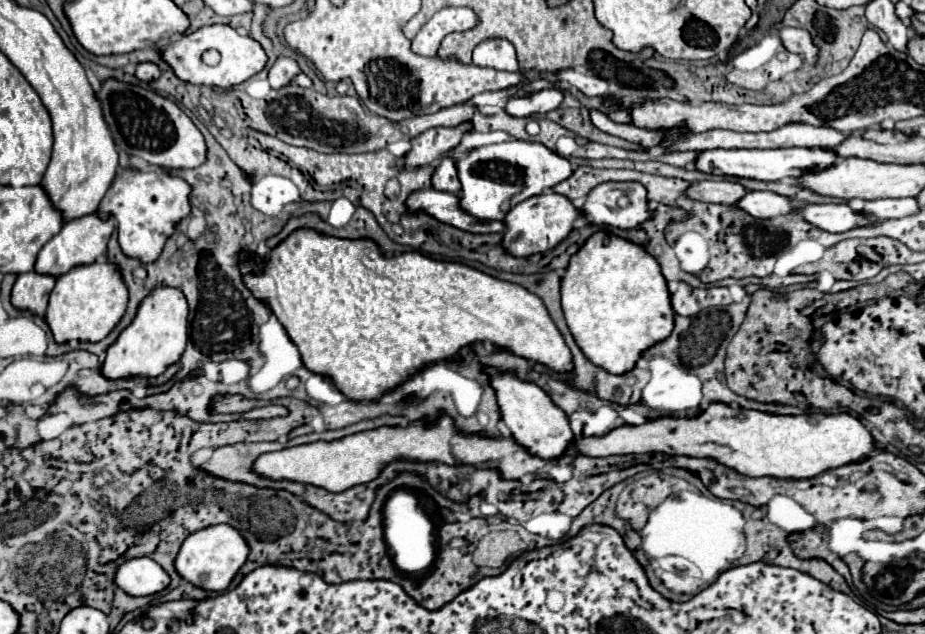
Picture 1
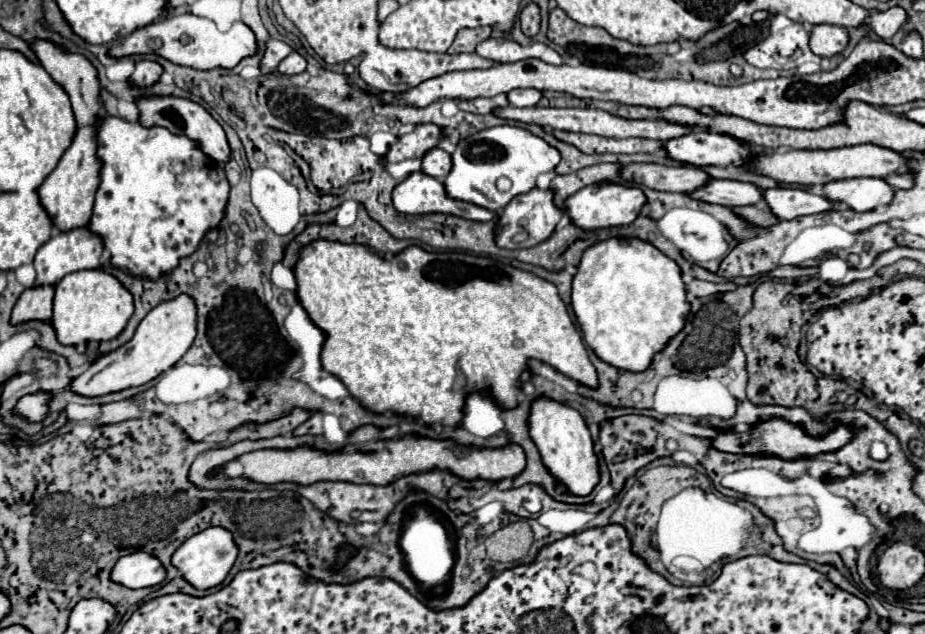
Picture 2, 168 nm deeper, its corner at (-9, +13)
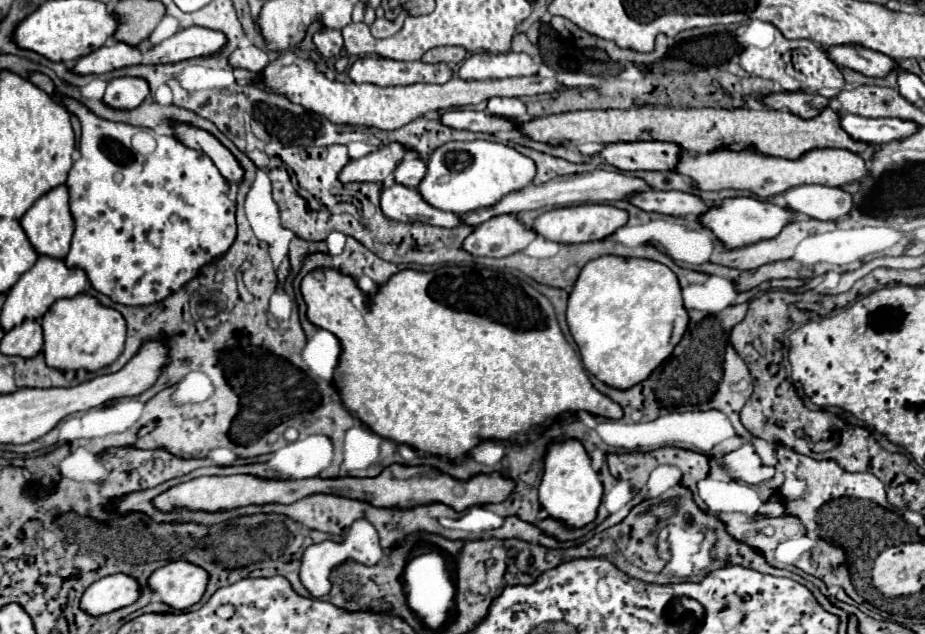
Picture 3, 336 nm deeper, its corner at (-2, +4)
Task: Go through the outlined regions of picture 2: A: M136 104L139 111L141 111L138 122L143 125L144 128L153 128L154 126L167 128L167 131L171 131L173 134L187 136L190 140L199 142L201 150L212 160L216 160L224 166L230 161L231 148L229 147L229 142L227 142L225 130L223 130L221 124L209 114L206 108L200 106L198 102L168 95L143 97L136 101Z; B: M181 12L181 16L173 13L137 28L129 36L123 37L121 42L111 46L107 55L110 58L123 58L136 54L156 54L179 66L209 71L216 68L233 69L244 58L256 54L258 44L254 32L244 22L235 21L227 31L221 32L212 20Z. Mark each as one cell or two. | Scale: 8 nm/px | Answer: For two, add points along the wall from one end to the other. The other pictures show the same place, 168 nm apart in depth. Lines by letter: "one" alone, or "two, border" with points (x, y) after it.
A: one
B: one

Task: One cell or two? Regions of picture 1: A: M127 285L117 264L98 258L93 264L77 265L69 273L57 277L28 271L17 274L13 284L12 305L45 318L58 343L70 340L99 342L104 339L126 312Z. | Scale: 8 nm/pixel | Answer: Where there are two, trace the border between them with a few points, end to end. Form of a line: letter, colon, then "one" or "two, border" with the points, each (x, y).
A: two, border (57, 278), (49, 292), (44, 316)

